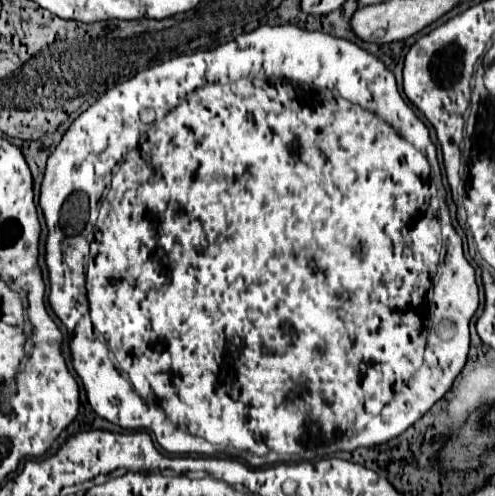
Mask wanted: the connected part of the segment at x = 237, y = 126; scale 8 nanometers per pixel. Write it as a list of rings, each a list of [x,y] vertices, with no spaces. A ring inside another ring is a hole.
[[[291,24],[259,26],[257,30],[253,30],[249,34],[241,34],[235,40],[231,40],[223,46],[217,46],[213,50],[171,58],[171,60],[167,60],[159,66],[153,66],[149,70],[143,70],[143,72],[135,74],[131,80],[107,90],[93,106],[89,106],[83,114],[79,114],[73,120],[73,124],[69,126],[69,130],[63,134],[59,146],[53,150],[53,154],[47,160],[47,168],[45,168],[45,176],[43,176],[43,184],[41,184],[41,196],[39,196],[39,206],[43,210],[45,224],[47,224],[45,264],[49,270],[49,286],[51,286],[49,304],[53,308],[53,312],[57,314],[57,318],[67,328],[71,362],[85,386],[87,402],[101,418],[105,418],[125,430],[145,430],[145,428],[151,430],[155,440],[159,442],[159,446],[169,454],[205,454],[205,456],[225,454],[225,456],[243,460],[249,466],[267,466],[267,464],[277,464],[277,462],[303,462],[303,460],[321,458],[325,454],[335,452],[331,448],[335,444],[337,432],[339,432],[339,450],[355,450],[355,448],[363,448],[363,446],[375,446],[375,444],[383,444],[391,438],[397,438],[411,424],[415,424],[437,400],[441,400],[445,396],[445,392],[451,388],[453,380],[465,366],[465,360],[469,354],[469,322],[479,308],[475,270],[463,256],[461,238],[457,236],[450,218],[440,218],[439,220],[439,196],[437,196],[437,186],[431,178],[437,178],[432,176],[438,176],[440,173],[436,147],[431,141],[429,130],[415,116],[413,108],[399,94],[395,76],[371,52],[359,48],[351,40],[337,38],[337,36],[331,36],[325,32],[309,32],[309,30],[291,26]],[[145,110],[153,110],[153,120],[143,118]],[[441,248],[445,250],[443,268],[441,268]],[[301,400],[325,400],[323,408],[327,408],[329,416],[317,416],[311,410],[311,406],[301,406]]]

